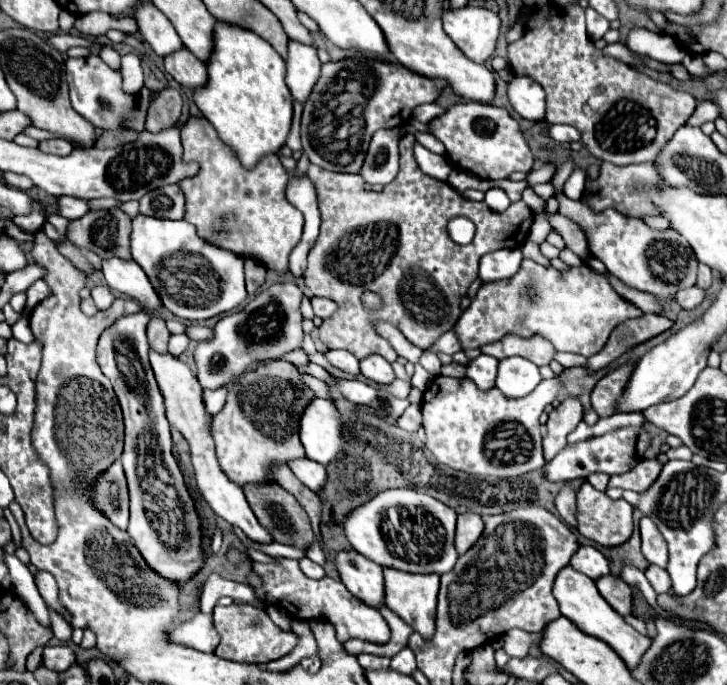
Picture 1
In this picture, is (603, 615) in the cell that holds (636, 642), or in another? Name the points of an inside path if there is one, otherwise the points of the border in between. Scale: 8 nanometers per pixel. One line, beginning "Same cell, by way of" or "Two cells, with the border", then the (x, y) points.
Same cell, by way of (617, 634)

